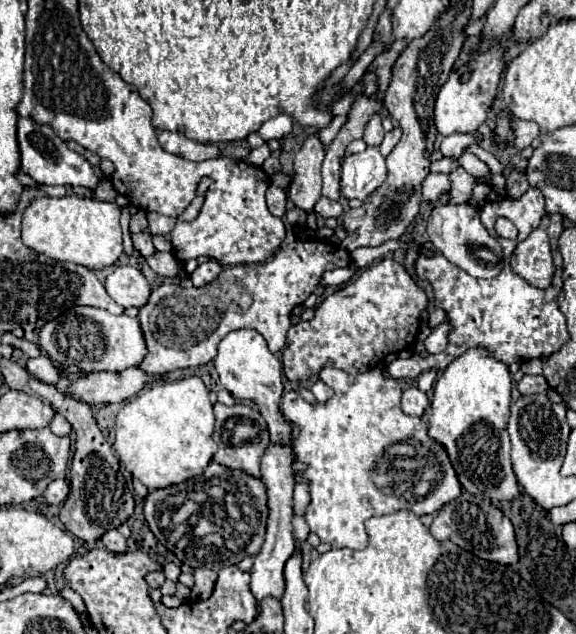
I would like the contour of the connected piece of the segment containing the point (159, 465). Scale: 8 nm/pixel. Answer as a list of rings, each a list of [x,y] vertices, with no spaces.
[[[200,377],[146,389],[124,405],[116,417],[115,429],[114,449],[120,463],[150,491],[202,475],[218,449],[212,439],[212,403]]]

